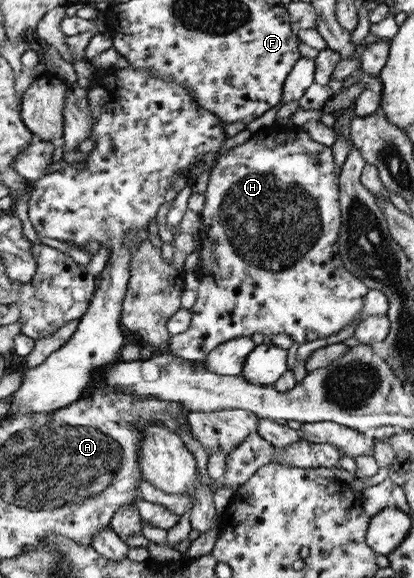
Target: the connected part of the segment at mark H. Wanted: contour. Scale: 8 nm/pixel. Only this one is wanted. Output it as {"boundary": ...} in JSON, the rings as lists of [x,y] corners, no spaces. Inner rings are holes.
{"boundary":[[[271,126],[253,134],[248,141],[225,151],[220,156],[210,172],[207,189],[204,192],[204,207],[200,212],[201,229],[198,234],[201,247],[198,252],[200,266],[196,272],[201,286],[196,290],[196,303],[190,308],[192,319],[189,328],[181,334],[170,336],[169,353],[185,360],[203,362],[208,354],[220,344],[227,343],[231,339],[250,337],[255,332],[263,335],[289,334],[294,342],[303,344],[337,334],[344,328],[354,327],[360,321],[364,303],[368,301],[368,296],[372,291],[343,266],[343,259],[339,256],[338,240],[341,220],[343,220],[341,202],[339,202],[339,196],[341,196],[339,176],[341,176],[341,171],[335,164],[333,147],[329,147],[329,144],[321,144],[321,140],[313,136],[313,132],[303,131],[299,126],[293,130]]]}

